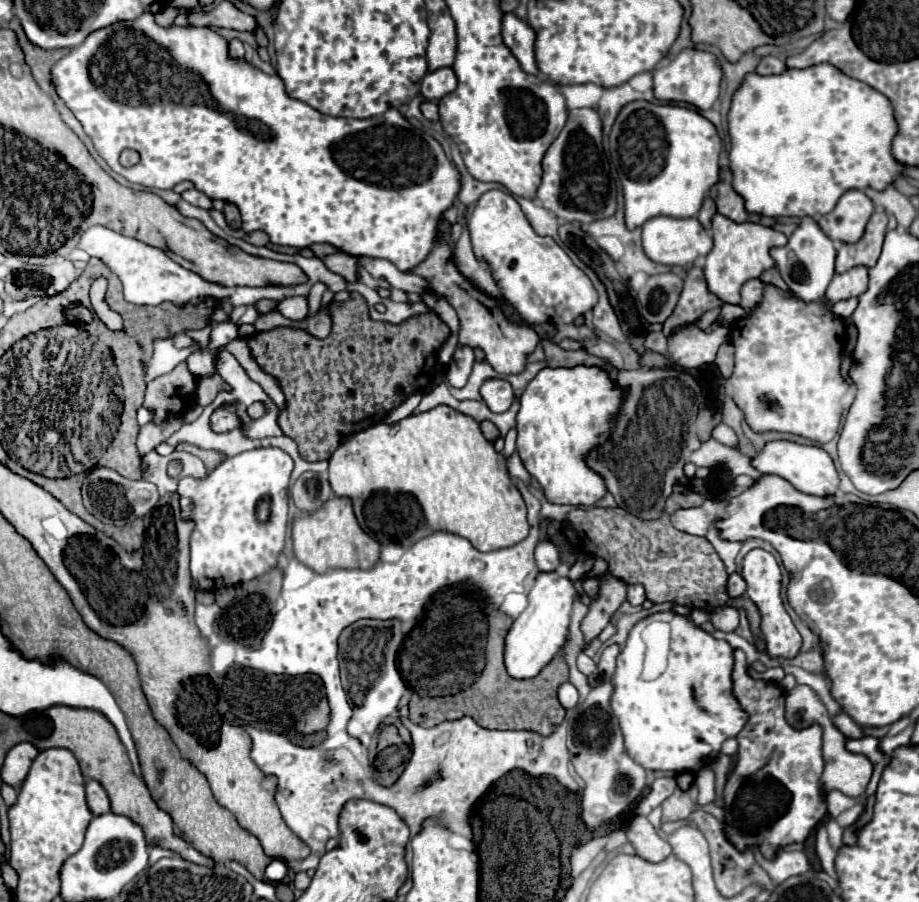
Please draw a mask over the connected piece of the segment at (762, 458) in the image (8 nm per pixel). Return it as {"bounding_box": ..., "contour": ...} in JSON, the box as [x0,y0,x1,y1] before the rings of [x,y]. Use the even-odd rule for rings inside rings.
{"bounding_box":[750,440,838,496],"contour":[[[772,440],[766,442],[760,452],[750,460],[756,470],[762,474],[776,474],[788,480],[796,490],[812,496],[832,496],[838,490],[838,472],[834,468],[832,458],[820,446],[804,446],[788,440]]]}

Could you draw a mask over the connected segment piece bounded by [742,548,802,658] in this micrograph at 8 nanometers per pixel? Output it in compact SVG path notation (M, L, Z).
M754 548L750 550L746 556L744 556L744 562L742 562L742 578L746 580L748 584L748 596L750 600L758 606L760 610L760 630L764 634L764 640L766 640L766 652L768 656L772 658L794 658L798 656L800 648L802 648L802 636L800 632L796 630L790 614L786 612L784 608L784 602L782 602L782 596L780 596L780 590L782 590L782 568L780 568L780 562L766 550L760 550L760 548Z

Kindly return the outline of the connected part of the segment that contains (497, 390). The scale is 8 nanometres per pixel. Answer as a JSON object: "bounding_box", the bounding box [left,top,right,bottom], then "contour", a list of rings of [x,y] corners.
{"bounding_box":[480,378,514,412],"contour":[[[500,378],[486,380],[486,384],[482,384],[480,388],[480,394],[492,412],[506,412],[514,402],[512,386]]]}

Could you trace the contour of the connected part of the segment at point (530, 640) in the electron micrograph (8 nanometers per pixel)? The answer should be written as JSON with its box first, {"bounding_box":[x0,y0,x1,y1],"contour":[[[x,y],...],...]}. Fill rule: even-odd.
{"bounding_box":[504,572,578,680],"contour":[[[538,572],[528,592],[528,606],[514,620],[506,636],[504,664],[512,678],[520,678],[520,680],[534,678],[562,650],[568,636],[572,602],[576,596],[578,592],[570,578],[558,576],[556,572]]]}

